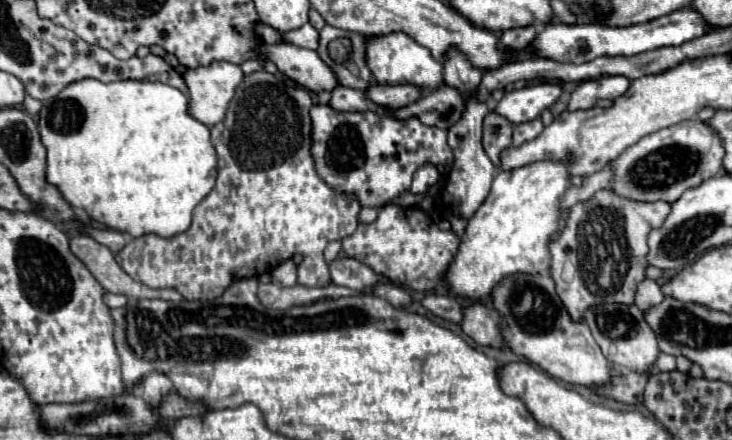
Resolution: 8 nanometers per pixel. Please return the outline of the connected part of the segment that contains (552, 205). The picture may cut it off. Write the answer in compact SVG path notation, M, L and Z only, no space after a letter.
M537 161L513 171L499 171L481 209L469 219L449 269L443 273L451 295L469 301L489 297L513 273L547 273L547 241L559 231L559 197L571 187L565 163Z

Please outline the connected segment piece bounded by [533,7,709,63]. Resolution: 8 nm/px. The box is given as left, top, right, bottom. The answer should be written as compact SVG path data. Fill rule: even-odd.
M687 7L687 9L673 11L665 17L657 17L653 21L631 25L631 27L605 27L605 25L595 25L595 23L577 23L577 25L549 23L533 39L533 47L535 47L537 57L549 57L561 63L585 63L603 55L631 57L643 51L665 47L665 45L681 45L707 31L709 27L703 23L701 15Z

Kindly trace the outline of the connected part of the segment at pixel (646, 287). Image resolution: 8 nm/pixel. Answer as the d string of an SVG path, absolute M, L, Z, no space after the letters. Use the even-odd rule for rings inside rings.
M645 279L639 287L637 287L637 295L635 295L635 305L641 309L641 311L649 311L653 307L657 307L661 301L665 299L661 287L651 281L651 279Z

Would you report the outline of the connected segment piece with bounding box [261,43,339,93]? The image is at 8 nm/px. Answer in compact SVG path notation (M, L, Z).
M289 43L279 45L261 45L263 53L277 65L277 69L287 75L289 79L297 81L299 85L307 87L309 91L333 91L339 87L337 75L325 61L321 61L317 51L301 49Z

